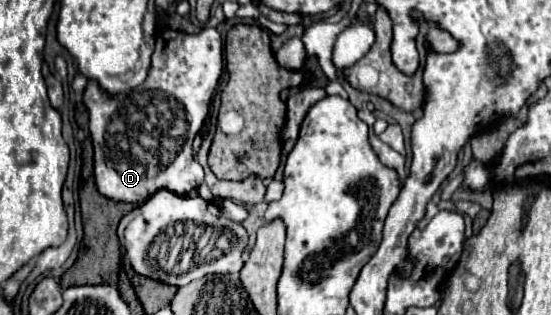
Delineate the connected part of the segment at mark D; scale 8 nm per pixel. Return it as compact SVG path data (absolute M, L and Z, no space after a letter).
M204 28L200 34L162 30L156 38L150 76L128 94L108 98L96 82L88 82L84 104L90 114L90 134L94 142L94 176L98 192L116 202L144 202L158 190L170 190L186 196L204 182L204 170L192 156L192 142L204 124L210 98L224 70L223 40L216 28Z

